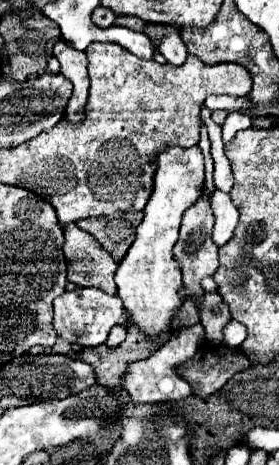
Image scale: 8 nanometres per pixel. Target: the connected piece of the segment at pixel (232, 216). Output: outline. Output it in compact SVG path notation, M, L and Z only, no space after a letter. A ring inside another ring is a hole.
M219 190L213 192L211 204L215 210L215 228L213 228L213 240L217 246L223 246L225 242L231 240L233 230L237 226L239 214L235 210L235 204L231 202L229 194L223 194Z

